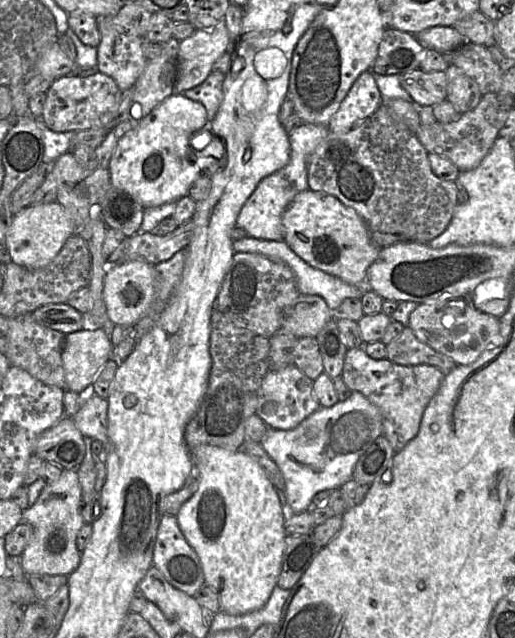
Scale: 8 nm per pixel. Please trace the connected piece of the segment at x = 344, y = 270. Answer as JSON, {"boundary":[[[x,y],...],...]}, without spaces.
{"boundary":[[[308,188],[295,196],[282,223],[284,241],[304,261],[350,284],[366,287],[367,270],[382,248],[372,241],[366,224],[354,209],[333,195]]]}

